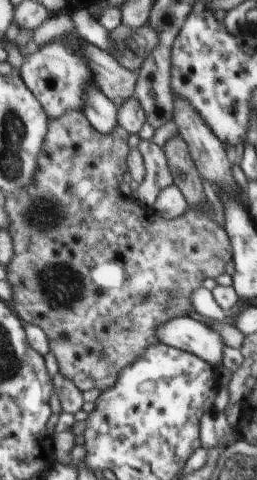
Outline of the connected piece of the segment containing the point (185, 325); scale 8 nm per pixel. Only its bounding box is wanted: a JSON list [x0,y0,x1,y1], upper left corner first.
[156,316,226,369]

